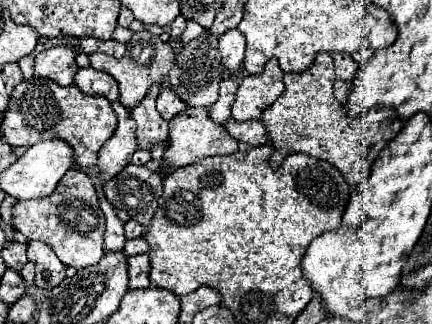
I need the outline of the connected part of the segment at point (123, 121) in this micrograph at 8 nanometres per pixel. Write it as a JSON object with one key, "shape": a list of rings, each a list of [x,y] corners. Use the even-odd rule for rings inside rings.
{"shape":[[[118,100],[112,102],[112,108],[118,116],[118,128],[116,128],[116,134],[98,152],[98,180],[100,182],[108,182],[118,172],[122,172],[124,166],[130,162],[130,156],[138,148],[130,110],[124,108]]]}

